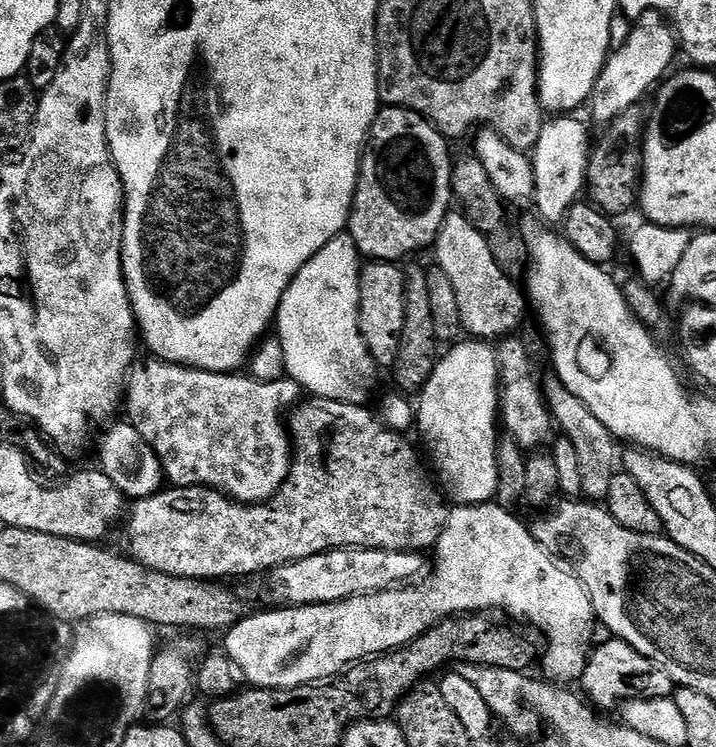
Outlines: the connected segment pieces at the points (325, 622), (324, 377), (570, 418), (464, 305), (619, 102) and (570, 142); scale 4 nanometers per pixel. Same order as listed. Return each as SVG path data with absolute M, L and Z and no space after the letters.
M495 502L453 507L434 549L436 573L425 584L416 582L411 586L387 588L333 604L276 606L273 612L256 612L253 616L251 613L227 629L223 637L223 651L236 665L239 675L249 680L247 683L251 687L297 688L336 676L361 660L404 648L411 640L417 640L423 632L428 632L435 624L441 624L451 616L488 614L495 610L497 613L505 612L500 614L513 621L525 620L544 632L548 649L542 652L543 675L557 686L572 686L575 680L577 683L583 677L588 665L590 649L594 644L592 624L597 623L596 611L592 608L586 586L582 586L575 574L553 560L552 555L533 538L531 527L523 524L516 514Z
M351 236L334 237L290 282L276 312L274 332L282 346L287 379L299 384L305 393L321 400L337 400L347 404L367 405L376 388L378 362L366 346L360 329L360 269L362 257Z
M549 378L547 381L545 379L542 391L548 410L552 413L555 427L563 435L568 436L570 442L574 442L575 448L578 449L578 463L582 465L583 495L592 502L607 501L610 494L610 482L613 476L617 475L618 465L622 460L621 449L616 449L618 447L616 437L610 430L606 430L606 426L602 426L602 422L598 422L598 418L594 418L594 414L590 414L590 410L582 401L574 398L570 390L566 390L561 380Z
M460 210L449 211L434 245L435 267L441 268L454 286L458 298L458 314L462 314L464 332L481 342L496 342L508 338L524 320L526 296L516 289L505 269L496 260L489 237L476 229L467 215Z
M648 11L645 16L632 24L632 33L626 38L626 44L617 52L612 52L608 61L604 64L604 69L600 71L598 82L592 91L590 109L592 108L592 120L601 126L613 124L623 112L632 112L635 104L644 95L651 93L669 75L673 67L672 59L678 56L678 41L675 32L672 31L671 24L659 12Z
M554 116L547 119L539 134L539 140L532 149L535 198L539 219L548 226L563 223L565 214L581 197L587 185L588 157L591 155L591 143L588 144L588 132L585 126L574 116Z

